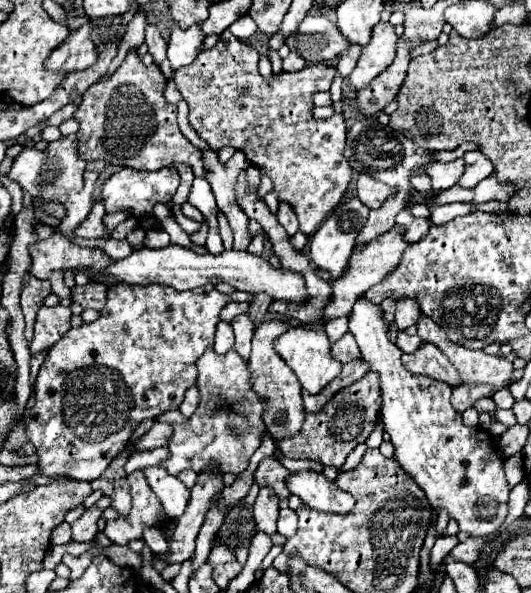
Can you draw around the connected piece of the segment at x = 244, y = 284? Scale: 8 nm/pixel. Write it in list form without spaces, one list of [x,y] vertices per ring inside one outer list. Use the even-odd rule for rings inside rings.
[[[169,244],[159,250],[151,248],[133,250],[131,256],[113,262],[107,268],[107,278],[119,278],[119,282],[127,284],[167,284],[175,290],[191,290],[207,282],[211,284],[227,282],[243,292],[255,292],[255,294],[269,292],[273,300],[287,298],[291,302],[301,302],[301,298],[305,296],[305,280],[299,278],[299,274],[287,274],[287,270],[275,270],[261,256],[237,250],[225,250],[221,254],[197,254],[177,244]]]

